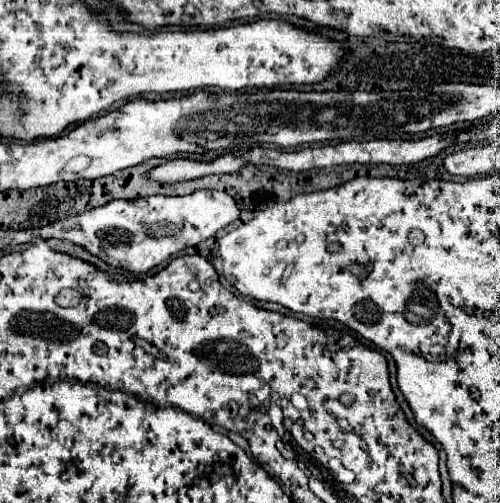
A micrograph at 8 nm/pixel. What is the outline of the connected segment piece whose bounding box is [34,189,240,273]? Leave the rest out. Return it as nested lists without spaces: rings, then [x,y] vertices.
[[[202,189],[184,197],[138,197],[130,201],[114,199],[102,207],[38,227],[34,229],[34,235],[40,239],[54,237],[76,243],[112,267],[122,267],[132,273],[148,273],[170,255],[198,245],[238,217],[240,209],[230,195]]]

